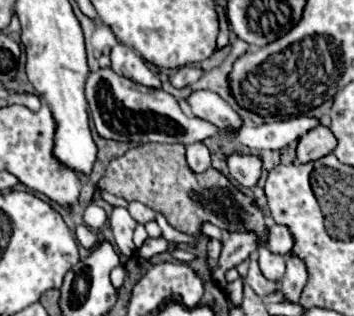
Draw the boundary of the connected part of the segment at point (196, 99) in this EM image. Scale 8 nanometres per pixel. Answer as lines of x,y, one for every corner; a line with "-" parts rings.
193,91
187,97
187,103
195,117
203,117
213,125
223,125
225,129
241,127
239,115
213,91

